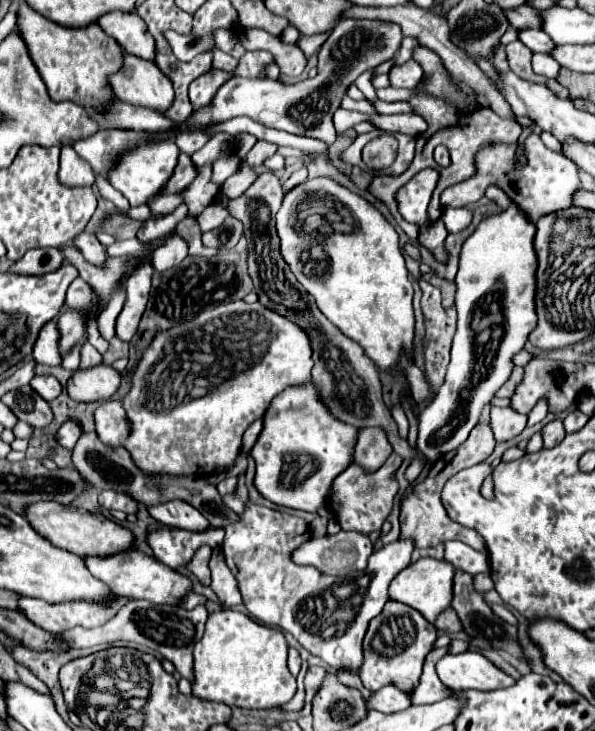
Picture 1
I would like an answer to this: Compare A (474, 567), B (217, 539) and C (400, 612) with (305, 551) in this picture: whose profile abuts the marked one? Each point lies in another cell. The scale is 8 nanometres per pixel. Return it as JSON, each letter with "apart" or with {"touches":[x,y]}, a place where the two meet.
{"A":"apart","B":"apart","C":"apart"}

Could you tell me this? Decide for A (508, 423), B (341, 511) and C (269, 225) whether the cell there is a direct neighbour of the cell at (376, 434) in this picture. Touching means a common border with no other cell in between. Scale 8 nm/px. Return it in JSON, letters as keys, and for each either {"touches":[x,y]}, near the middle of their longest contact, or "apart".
{"A":"apart","B":{"touches":[370,471]},"C":{"touches":[384,431]}}

